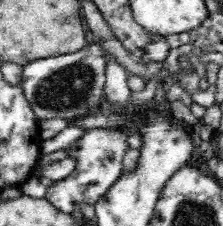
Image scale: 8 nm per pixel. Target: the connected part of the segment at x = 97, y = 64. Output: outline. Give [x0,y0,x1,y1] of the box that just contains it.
[21,43,106,121]

